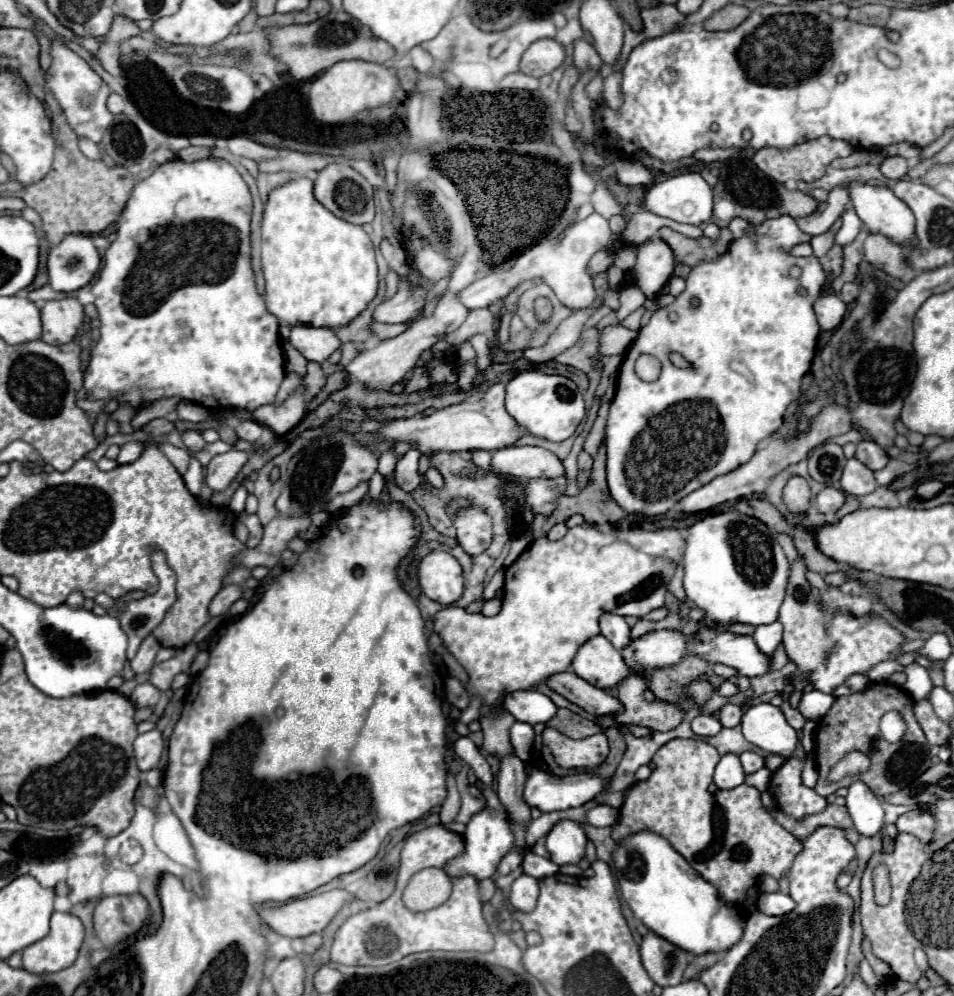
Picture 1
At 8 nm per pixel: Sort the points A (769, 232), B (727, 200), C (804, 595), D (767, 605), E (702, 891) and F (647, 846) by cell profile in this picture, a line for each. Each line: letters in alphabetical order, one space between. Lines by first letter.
A
B
C
D
E F

